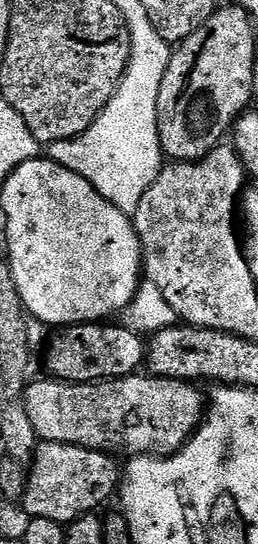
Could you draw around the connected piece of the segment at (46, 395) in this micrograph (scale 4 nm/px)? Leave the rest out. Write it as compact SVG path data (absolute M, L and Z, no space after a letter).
M129 376L87 386L63 384L54 380L36 382L22 394L24 414L28 417L37 439L44 444L75 446L89 452L99 452L109 456L120 449L127 456L167 456L176 453L190 438L198 424L198 414L192 411L188 402L198 394L193 385L170 378L138 378Z

